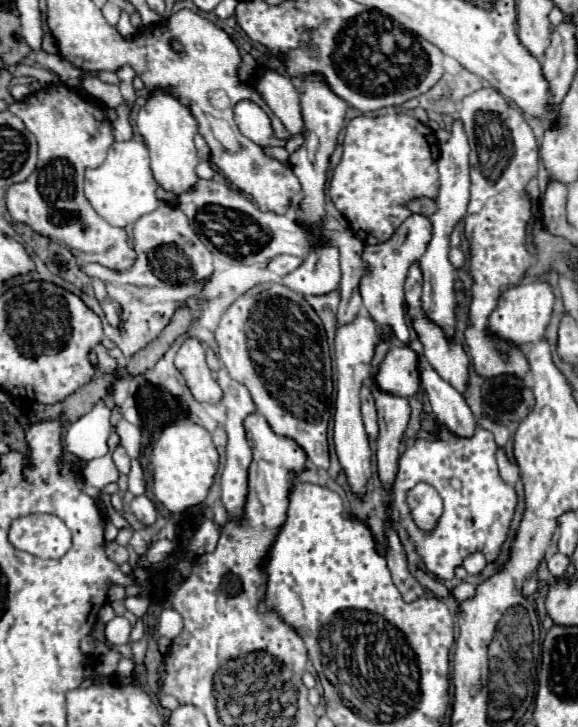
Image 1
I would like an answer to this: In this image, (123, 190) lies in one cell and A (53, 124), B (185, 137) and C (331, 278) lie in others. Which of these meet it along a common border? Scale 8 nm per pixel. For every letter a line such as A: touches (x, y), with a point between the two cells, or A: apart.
A: touches (94, 208)
B: touches (149, 160)
C: apart

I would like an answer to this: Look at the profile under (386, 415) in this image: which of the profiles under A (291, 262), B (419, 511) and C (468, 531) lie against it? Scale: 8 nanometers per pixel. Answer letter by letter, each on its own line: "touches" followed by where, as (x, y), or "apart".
A: apart
B: apart
C: touches (396, 472)

